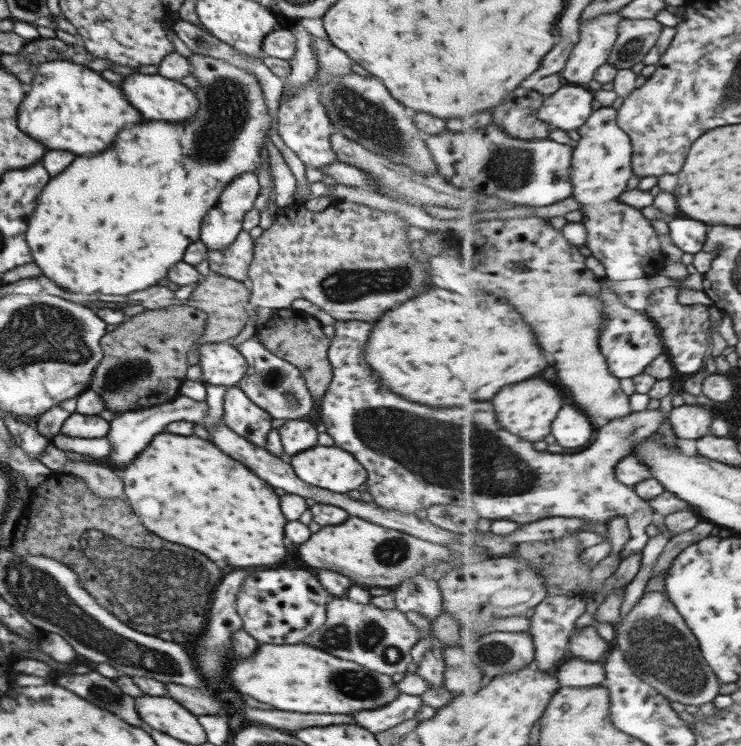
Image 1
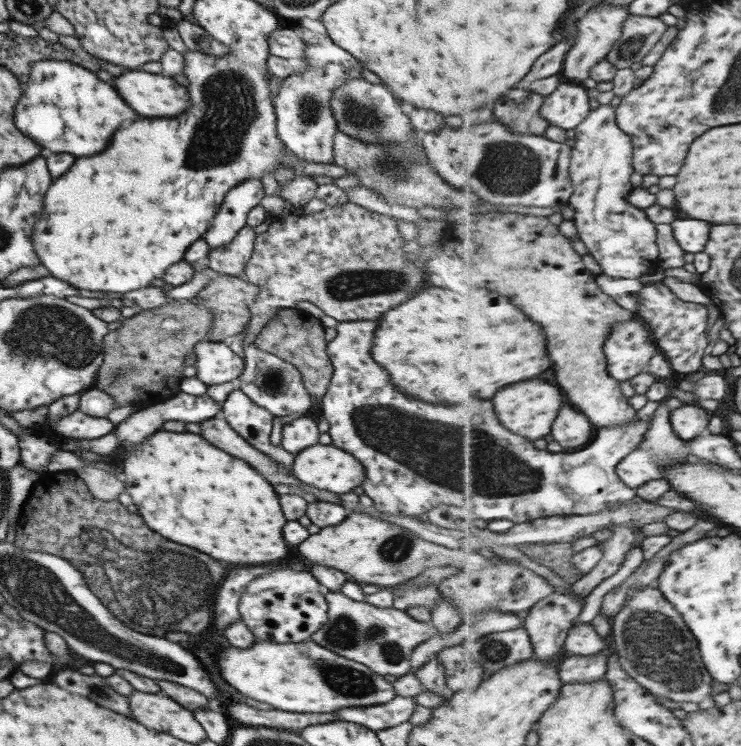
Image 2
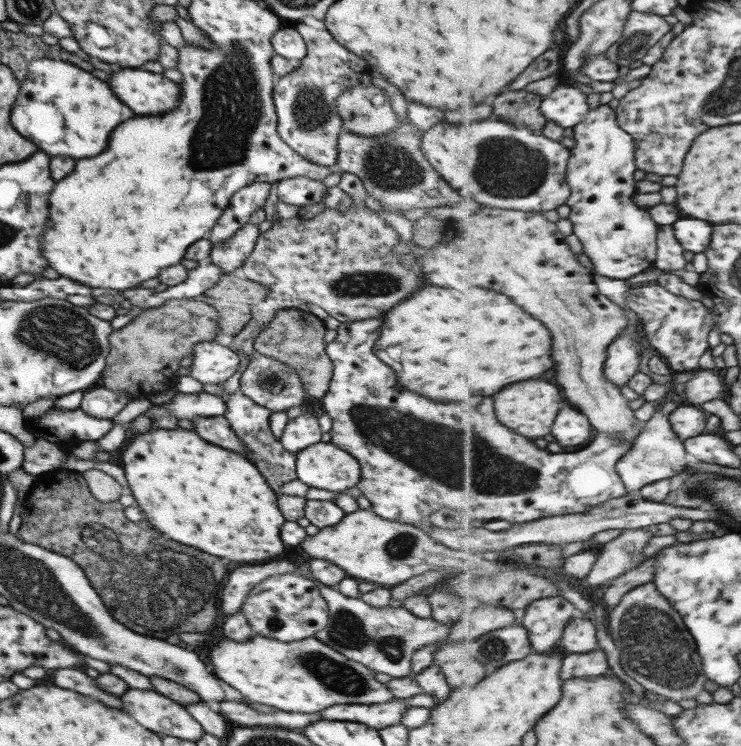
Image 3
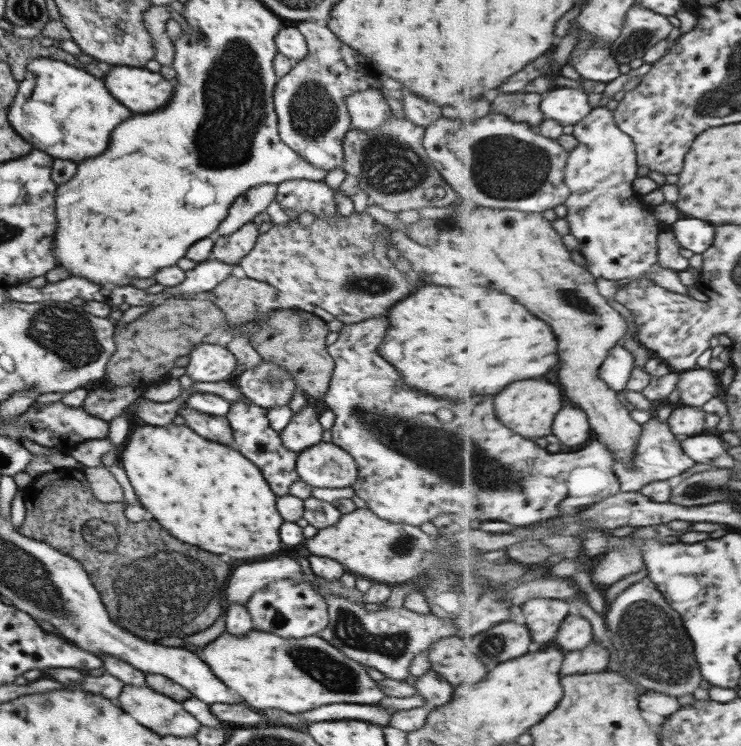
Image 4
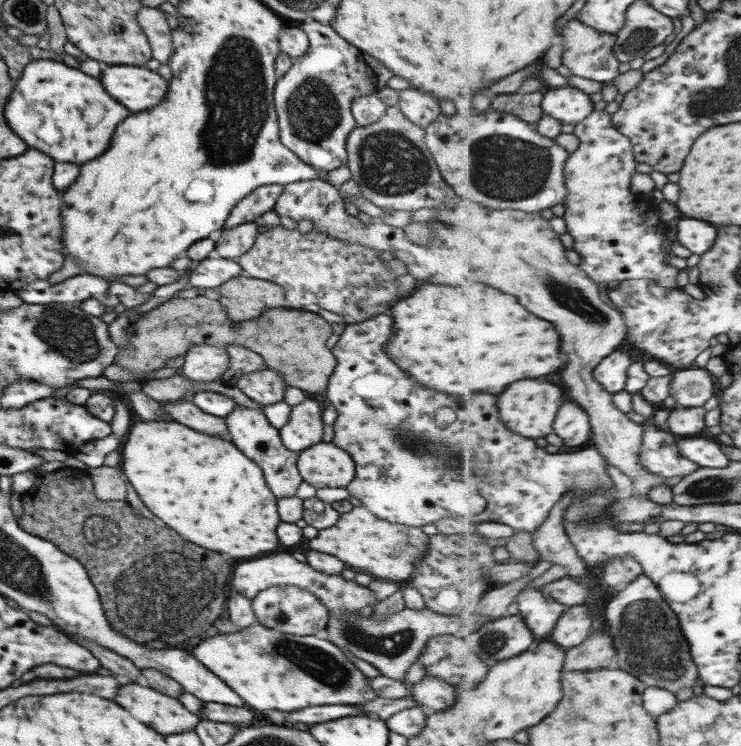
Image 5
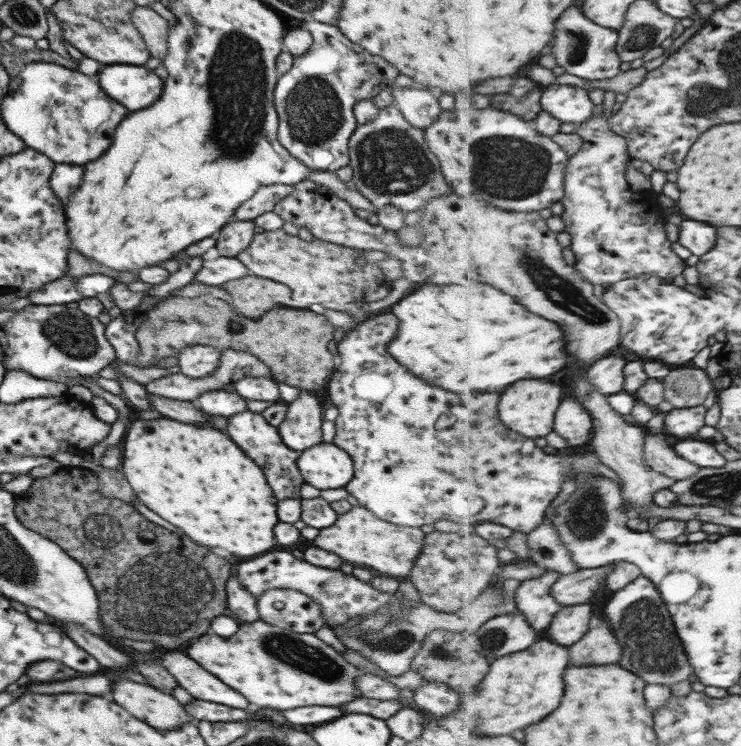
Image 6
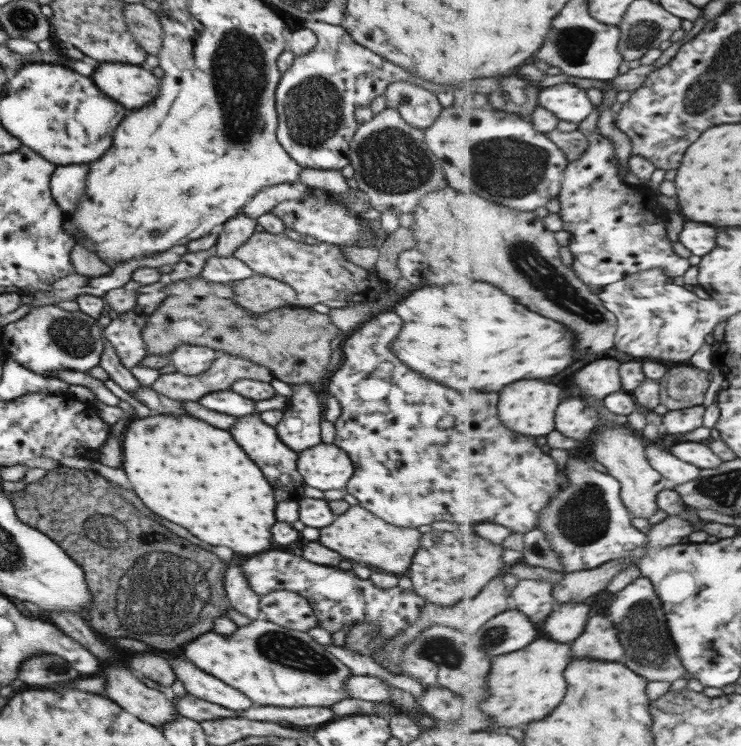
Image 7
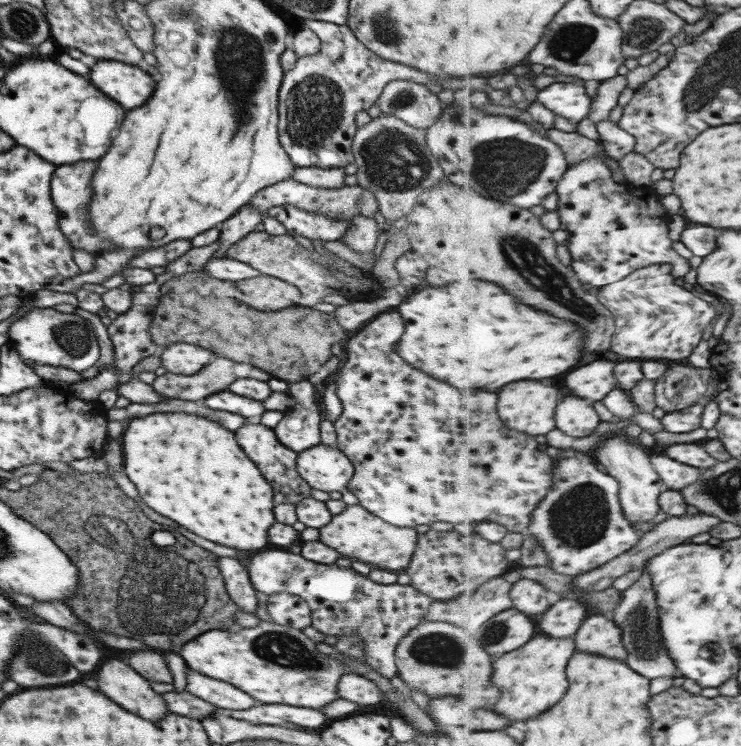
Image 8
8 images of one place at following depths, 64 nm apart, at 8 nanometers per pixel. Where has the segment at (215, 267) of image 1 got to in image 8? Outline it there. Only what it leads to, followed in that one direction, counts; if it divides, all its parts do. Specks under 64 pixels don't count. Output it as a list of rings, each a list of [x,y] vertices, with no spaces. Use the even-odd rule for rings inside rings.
[[[250,203],[245,204],[234,216],[228,218],[218,226],[220,231],[220,248],[211,255],[211,259],[219,259],[225,256],[228,247],[242,240],[247,234],[262,222],[263,215]]]

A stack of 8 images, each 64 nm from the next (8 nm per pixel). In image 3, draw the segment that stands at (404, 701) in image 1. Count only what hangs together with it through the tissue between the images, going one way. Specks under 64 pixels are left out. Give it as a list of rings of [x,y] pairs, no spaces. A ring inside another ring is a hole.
[[[393,698],[380,704],[336,704],[320,710],[322,720],[357,722],[380,730],[398,725],[409,706],[403,699]]]

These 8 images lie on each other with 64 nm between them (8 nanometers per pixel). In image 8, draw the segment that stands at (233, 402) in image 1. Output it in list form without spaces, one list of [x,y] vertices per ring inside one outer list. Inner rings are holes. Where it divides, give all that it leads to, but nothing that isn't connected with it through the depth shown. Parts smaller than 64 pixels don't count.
[[[256,418],[248,419],[244,428],[236,432],[236,440],[244,448],[248,458],[256,464],[256,468],[260,468],[264,478],[272,484],[276,504],[298,504],[300,500],[310,496],[310,485],[296,472],[297,452],[288,450],[278,442],[272,428],[259,424]]]

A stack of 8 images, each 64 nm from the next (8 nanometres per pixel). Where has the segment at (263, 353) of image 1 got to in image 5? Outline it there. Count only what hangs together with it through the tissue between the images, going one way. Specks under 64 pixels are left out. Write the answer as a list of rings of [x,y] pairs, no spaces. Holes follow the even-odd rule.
[[[259,367],[257,372],[244,374],[233,383],[248,398],[263,406],[284,401],[285,389],[288,387],[280,373],[266,367]]]

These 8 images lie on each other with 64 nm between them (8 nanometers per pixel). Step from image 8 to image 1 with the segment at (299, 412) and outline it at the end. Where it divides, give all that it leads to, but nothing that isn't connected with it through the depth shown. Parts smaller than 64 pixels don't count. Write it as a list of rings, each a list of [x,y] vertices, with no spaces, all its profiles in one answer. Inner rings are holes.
[[[304,418],[287,421],[278,429],[278,434],[281,436],[283,452],[290,457],[318,445],[317,428]]]

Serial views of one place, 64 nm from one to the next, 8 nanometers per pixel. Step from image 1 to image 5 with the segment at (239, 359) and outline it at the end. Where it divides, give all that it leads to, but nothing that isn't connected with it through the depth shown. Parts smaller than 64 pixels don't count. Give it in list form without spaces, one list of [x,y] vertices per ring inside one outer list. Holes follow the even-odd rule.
[[[209,344],[192,345],[184,355],[180,374],[190,381],[216,382],[230,368],[230,358],[222,346]]]

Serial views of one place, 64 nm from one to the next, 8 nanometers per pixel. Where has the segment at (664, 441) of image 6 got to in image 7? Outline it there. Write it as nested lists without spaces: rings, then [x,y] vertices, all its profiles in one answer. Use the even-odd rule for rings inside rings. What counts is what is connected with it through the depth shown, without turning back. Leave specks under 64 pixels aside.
[[[659,441],[648,442],[647,447],[648,456],[654,468],[663,473],[666,478],[669,478],[675,486],[692,482],[692,480],[696,480],[700,476],[702,470],[698,466],[694,466],[694,464],[685,460],[680,460],[680,457],[678,455],[674,456],[671,450],[662,448]]]

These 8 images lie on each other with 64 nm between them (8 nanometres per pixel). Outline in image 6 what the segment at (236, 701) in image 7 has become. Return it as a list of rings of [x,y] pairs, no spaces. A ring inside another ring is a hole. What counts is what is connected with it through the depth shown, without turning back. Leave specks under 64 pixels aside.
[[[170,652],[162,658],[162,664],[168,668],[168,672],[174,675],[177,684],[193,698],[212,701],[216,704],[225,704],[232,708],[246,708],[248,700],[240,696],[240,692],[234,692],[224,682],[220,682],[216,676],[200,668],[192,658],[188,658],[182,652]]]

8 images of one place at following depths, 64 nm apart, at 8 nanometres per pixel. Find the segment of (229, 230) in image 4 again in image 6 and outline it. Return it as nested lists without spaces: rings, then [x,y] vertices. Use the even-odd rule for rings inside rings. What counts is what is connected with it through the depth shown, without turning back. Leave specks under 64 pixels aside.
[[[270,185],[260,187],[252,196],[241,204],[230,218],[230,221],[235,220],[251,220],[253,221],[258,216],[270,212],[280,202],[280,200],[290,196],[295,191],[295,185]]]

